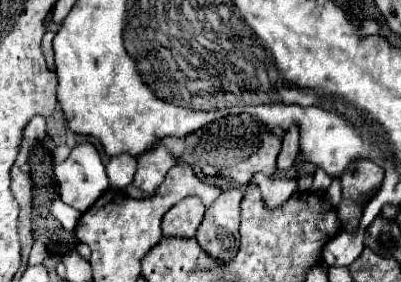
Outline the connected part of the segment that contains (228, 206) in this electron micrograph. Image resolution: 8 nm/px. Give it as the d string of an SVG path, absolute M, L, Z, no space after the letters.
M226 189L222 197L206 211L196 231L200 247L220 265L228 265L240 245L240 201L242 189Z

